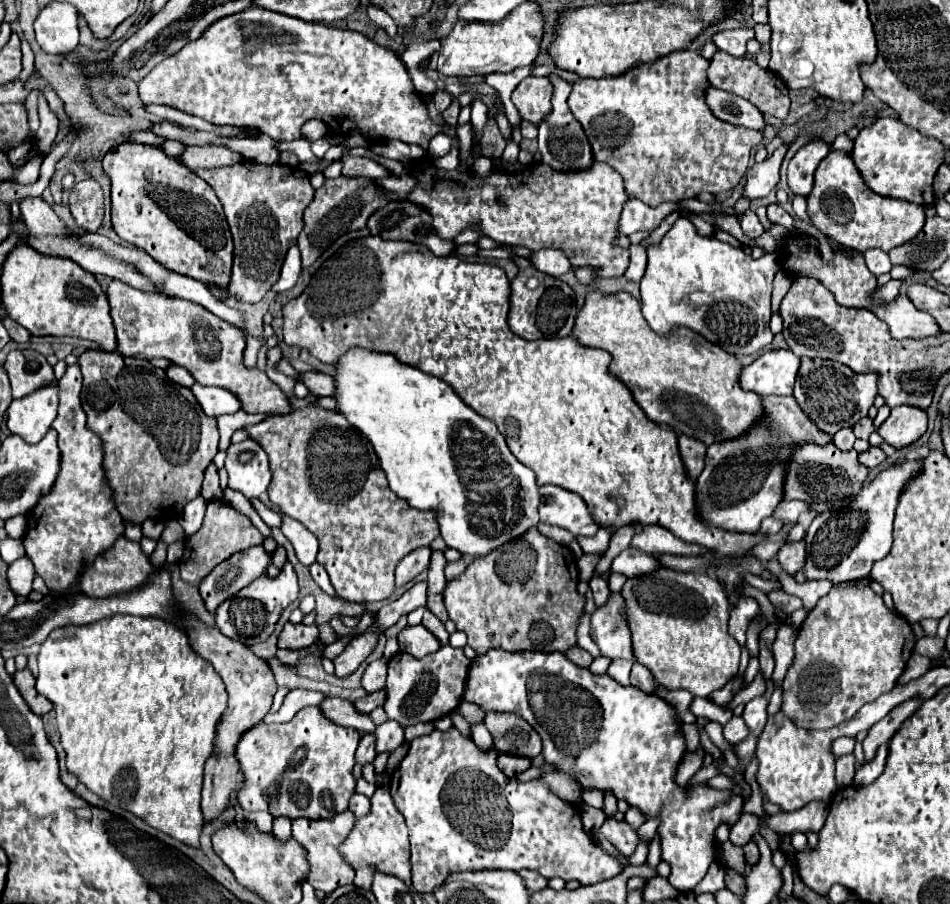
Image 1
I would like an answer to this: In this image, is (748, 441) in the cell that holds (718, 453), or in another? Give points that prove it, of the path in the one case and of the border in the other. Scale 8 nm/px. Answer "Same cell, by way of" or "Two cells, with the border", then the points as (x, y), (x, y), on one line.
Same cell, by way of (733, 449)

